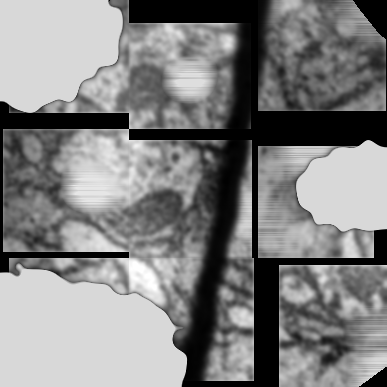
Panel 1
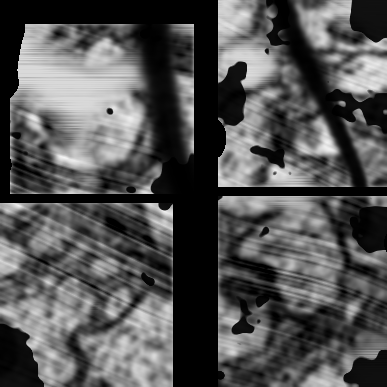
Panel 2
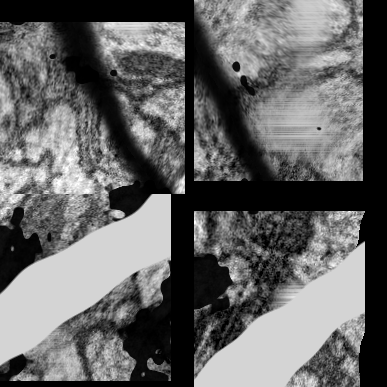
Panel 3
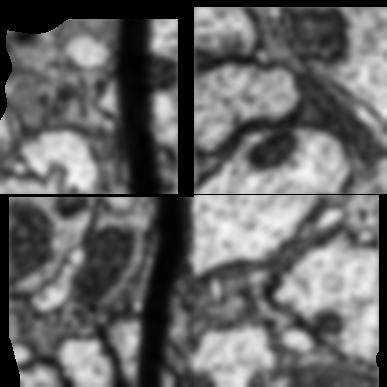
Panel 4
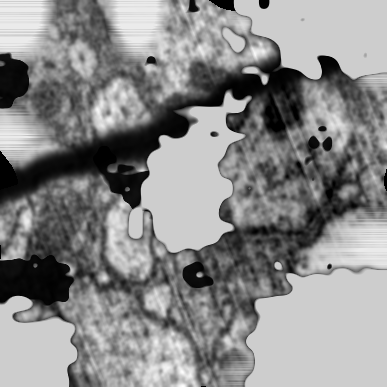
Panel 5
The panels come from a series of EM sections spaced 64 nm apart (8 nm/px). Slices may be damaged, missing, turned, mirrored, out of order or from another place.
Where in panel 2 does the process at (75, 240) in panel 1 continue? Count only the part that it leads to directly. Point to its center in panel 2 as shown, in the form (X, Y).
(369, 75)

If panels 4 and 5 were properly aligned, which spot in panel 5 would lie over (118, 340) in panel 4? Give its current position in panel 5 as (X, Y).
(72, 315)

